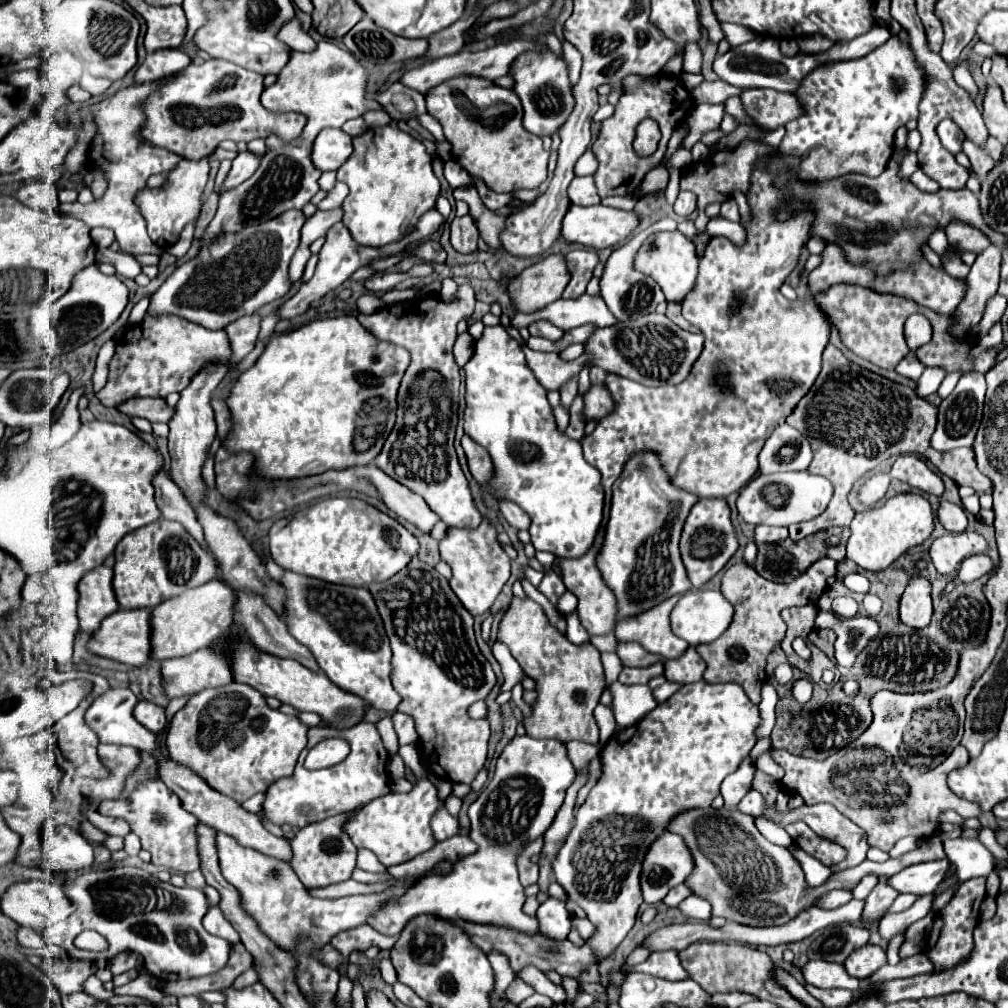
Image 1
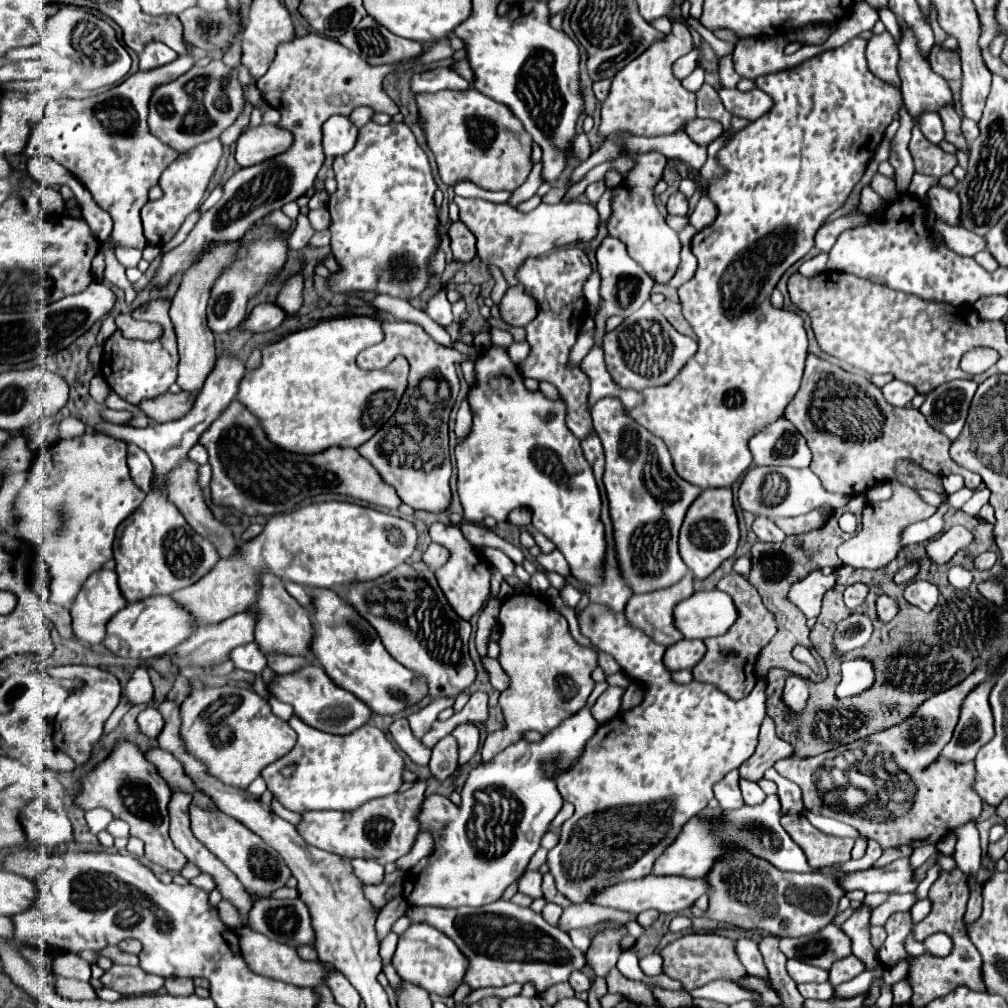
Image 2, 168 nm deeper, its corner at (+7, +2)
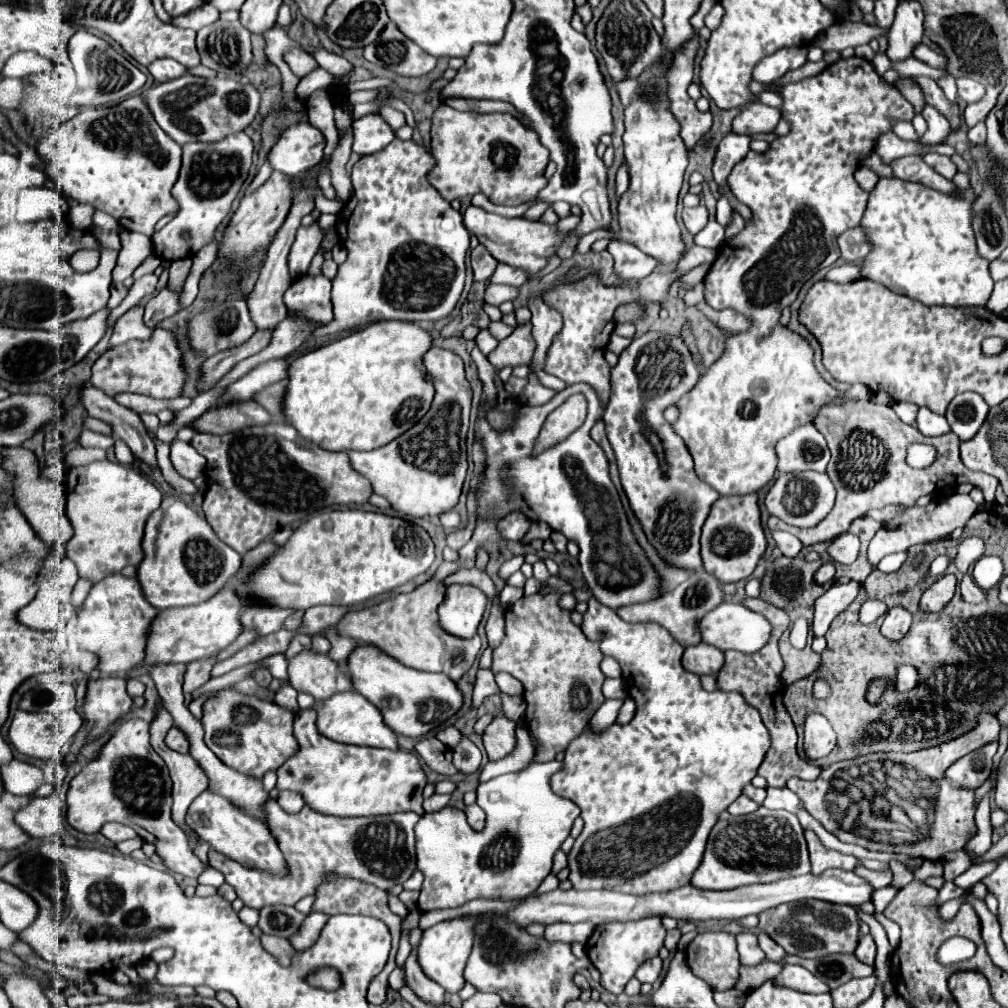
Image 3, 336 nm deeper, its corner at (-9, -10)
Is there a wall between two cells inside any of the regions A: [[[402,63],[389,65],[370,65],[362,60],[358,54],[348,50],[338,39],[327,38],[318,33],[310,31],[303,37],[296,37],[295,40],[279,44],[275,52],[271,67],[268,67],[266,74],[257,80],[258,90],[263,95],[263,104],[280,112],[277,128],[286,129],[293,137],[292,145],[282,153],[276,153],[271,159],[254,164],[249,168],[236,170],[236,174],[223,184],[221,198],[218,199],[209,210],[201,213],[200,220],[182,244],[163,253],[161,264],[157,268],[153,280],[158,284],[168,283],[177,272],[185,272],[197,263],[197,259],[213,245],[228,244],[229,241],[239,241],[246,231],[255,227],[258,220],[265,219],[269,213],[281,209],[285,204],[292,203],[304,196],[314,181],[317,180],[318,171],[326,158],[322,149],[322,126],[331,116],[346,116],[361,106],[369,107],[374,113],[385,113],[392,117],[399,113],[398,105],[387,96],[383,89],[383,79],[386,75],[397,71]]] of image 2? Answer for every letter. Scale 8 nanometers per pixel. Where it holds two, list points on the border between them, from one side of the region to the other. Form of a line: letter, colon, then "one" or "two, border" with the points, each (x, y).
A: one

